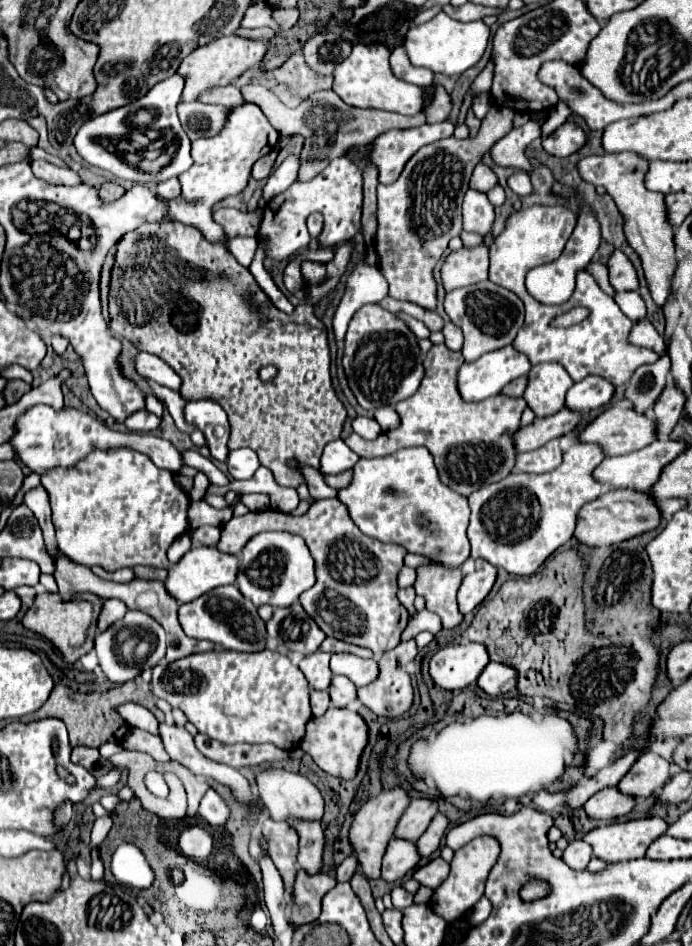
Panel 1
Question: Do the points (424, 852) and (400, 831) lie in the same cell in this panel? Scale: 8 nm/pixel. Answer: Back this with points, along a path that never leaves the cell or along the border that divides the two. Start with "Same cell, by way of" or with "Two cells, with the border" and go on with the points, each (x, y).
Two cells, with the border (415, 843), (423, 835), (423, 832), (425, 832), (425, 830), (429, 827), (431, 820), (433, 820), (433, 818), (438, 813)

